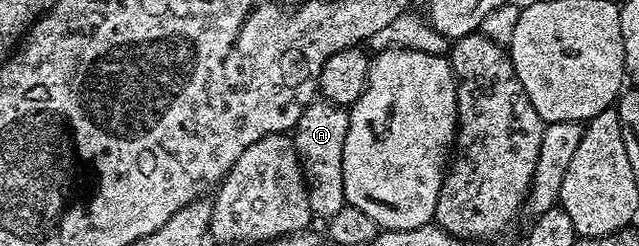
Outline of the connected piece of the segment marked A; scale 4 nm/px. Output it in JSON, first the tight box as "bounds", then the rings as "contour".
{"bounds":[292,100,349,220],"contour":[[[314,100],[303,110],[292,134],[296,154],[304,170],[312,213],[315,217],[322,217],[322,220],[332,218],[347,205],[342,177],[342,156],[348,131],[349,111],[345,107],[336,106],[332,102]]]}

